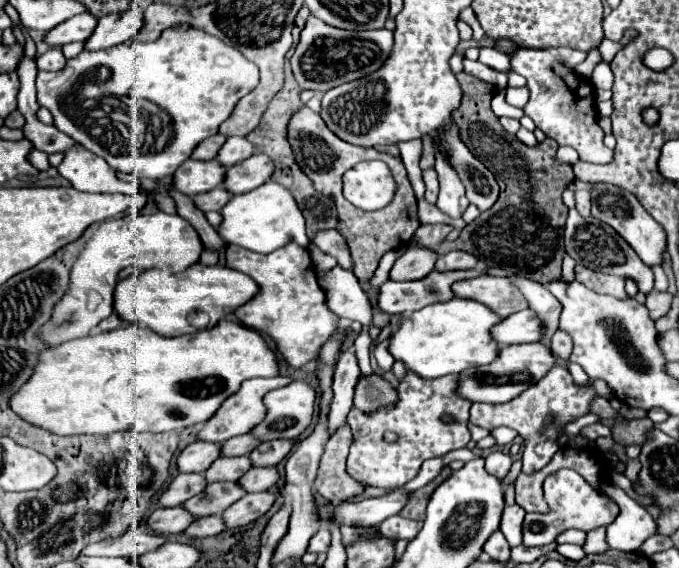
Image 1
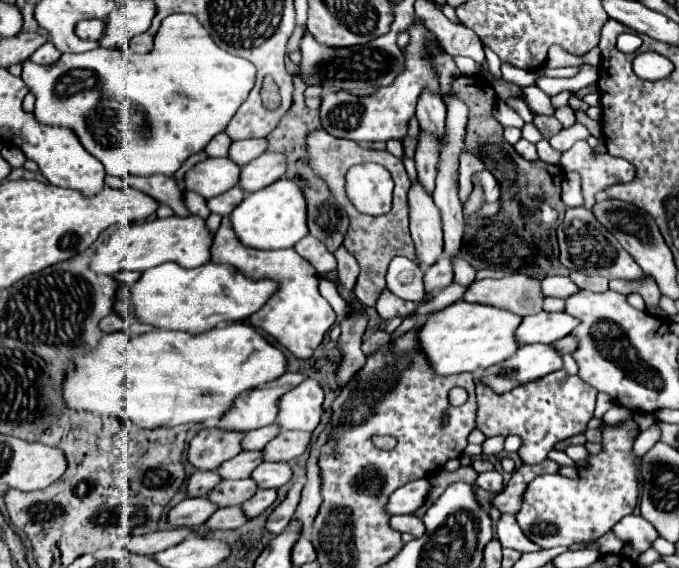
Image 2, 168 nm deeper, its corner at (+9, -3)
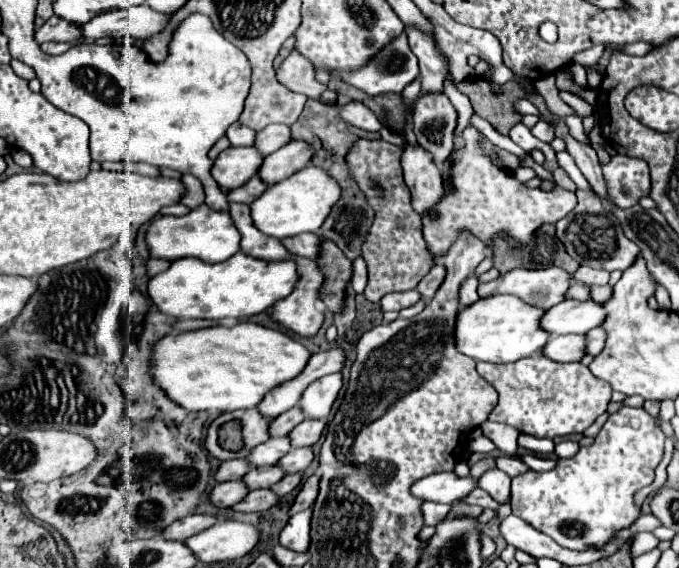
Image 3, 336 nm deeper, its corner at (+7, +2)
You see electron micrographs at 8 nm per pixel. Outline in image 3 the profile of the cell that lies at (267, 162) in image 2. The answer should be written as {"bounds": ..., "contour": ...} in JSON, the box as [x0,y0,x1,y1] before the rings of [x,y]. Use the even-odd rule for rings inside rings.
{"bounds":[259,141,313,183],"contour":[[[289,141],[285,147],[281,147],[279,151],[271,153],[265,157],[261,169],[259,169],[259,177],[267,183],[279,183],[287,177],[291,177],[293,173],[301,171],[303,167],[307,167],[313,159],[313,147],[305,145],[305,141]]]}

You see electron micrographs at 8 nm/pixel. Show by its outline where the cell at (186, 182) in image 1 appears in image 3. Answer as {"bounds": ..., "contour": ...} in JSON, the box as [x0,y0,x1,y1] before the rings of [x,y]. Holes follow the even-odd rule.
{"bounds":[211,147,263,189],"contour":[[[229,147],[217,157],[211,173],[219,185],[235,189],[257,175],[261,161],[263,155],[257,153],[255,147]]]}

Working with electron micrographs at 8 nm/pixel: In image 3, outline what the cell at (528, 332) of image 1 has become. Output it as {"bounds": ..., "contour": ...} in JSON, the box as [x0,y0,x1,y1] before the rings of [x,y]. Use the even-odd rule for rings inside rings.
{"bounds":[541,299,605,335],"contour":[[[565,299],[563,303],[551,307],[541,325],[551,335],[567,335],[567,333],[587,333],[595,327],[601,327],[605,321],[605,307],[597,301],[573,301]]]}

